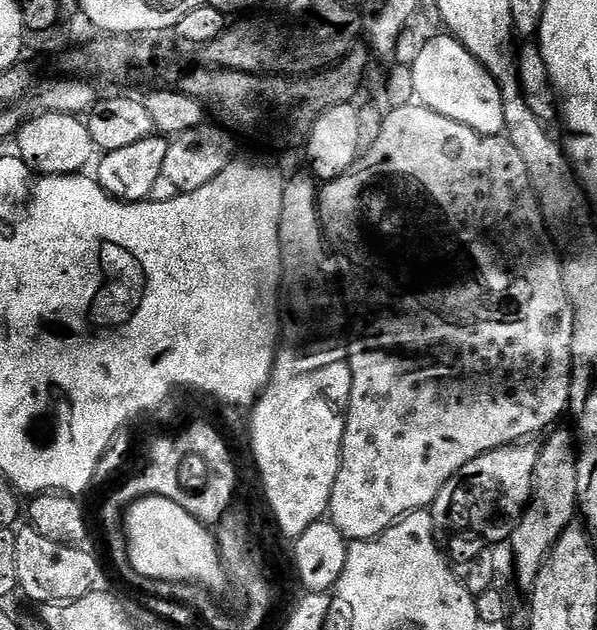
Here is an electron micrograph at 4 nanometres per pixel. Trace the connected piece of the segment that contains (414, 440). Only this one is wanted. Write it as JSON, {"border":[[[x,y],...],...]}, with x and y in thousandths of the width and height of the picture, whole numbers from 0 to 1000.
{"border":[[[678,162],[670,171],[655,171],[642,186],[642,205],[638,206],[638,213],[633,214],[631,225],[615,241],[606,243],[591,265],[578,270],[578,276],[546,287],[534,298],[534,346],[541,351],[546,373],[556,383],[561,379],[575,392],[575,400],[581,405],[583,416],[588,417],[588,432],[595,437],[595,476],[608,487],[608,510],[603,511],[601,522],[595,527],[595,540],[591,533],[585,546],[585,563],[588,568],[588,637],[581,646],[581,675],[578,676],[578,695],[575,697],[575,725],[568,735],[568,751],[558,765],[551,825],[559,838],[573,848],[576,857],[583,860],[623,857],[625,854],[631,854],[645,841],[652,841],[652,835],[658,835],[667,825],[673,825],[685,814],[720,808],[722,802],[729,798],[739,771],[745,771],[745,765],[752,765],[752,759],[759,759],[759,752],[765,752],[765,746],[772,746],[772,740],[779,740],[779,733],[792,733],[792,727],[799,727],[814,717],[824,717],[854,705],[866,705],[881,700],[884,695],[896,695],[901,686],[905,689],[915,687],[931,671],[928,667],[941,654],[948,656],[951,652],[956,638],[960,486],[953,479],[953,467],[946,460],[943,414],[938,402],[926,392],[925,376],[920,373],[920,363],[910,349],[910,335],[903,330],[903,316],[896,311],[896,297],[889,294],[886,263],[879,263],[879,251],[873,251],[873,243],[868,241],[866,232],[859,232],[859,225],[851,222],[848,214],[814,216],[812,213],[802,213],[799,206],[789,206],[786,200],[776,200],[772,194],[762,194],[759,187],[745,187],[745,181],[732,181],[705,163],[690,162],[688,165],[688,162]]]}

